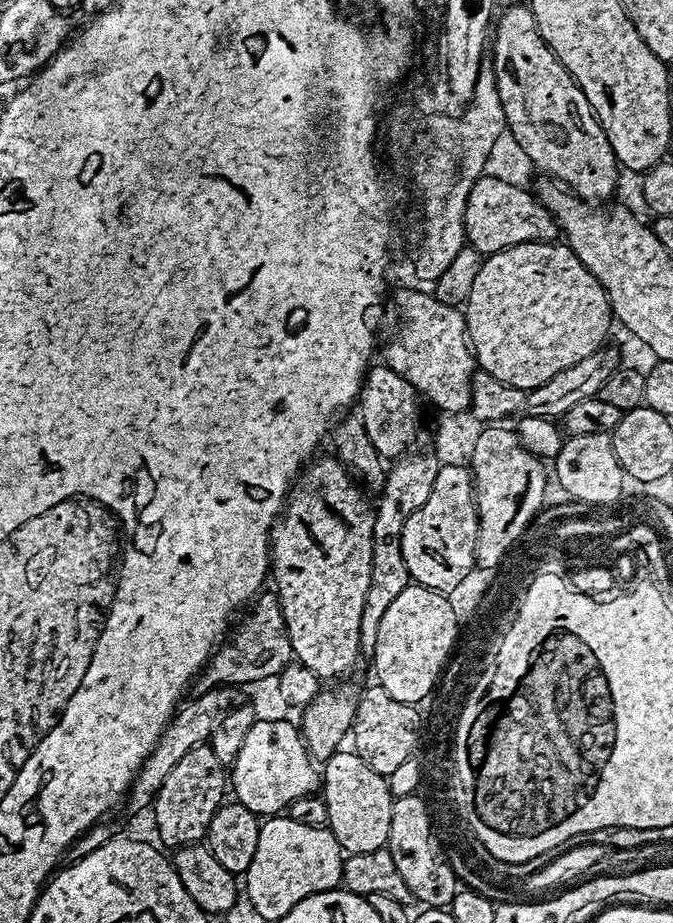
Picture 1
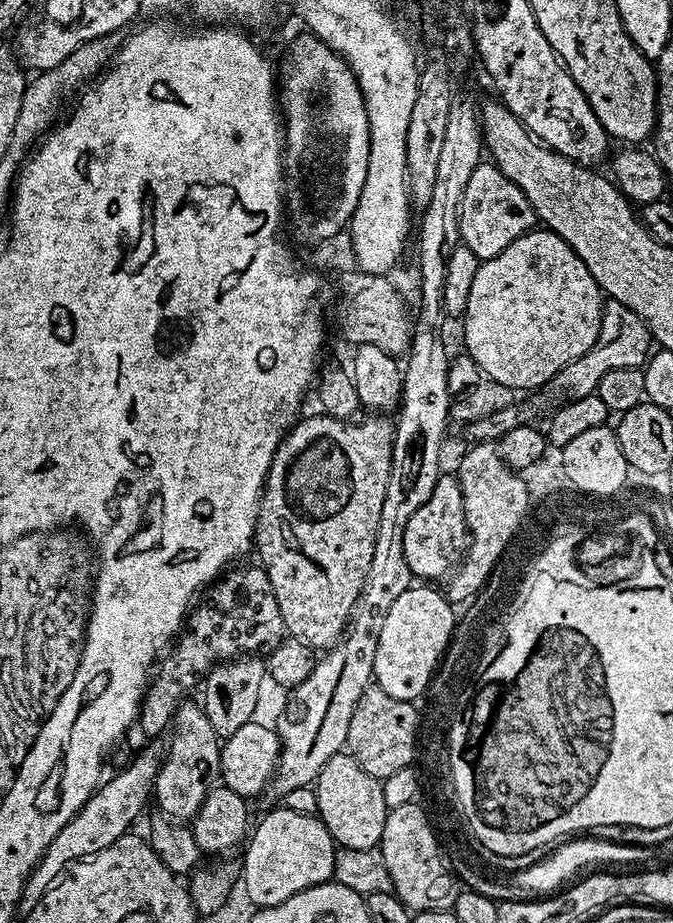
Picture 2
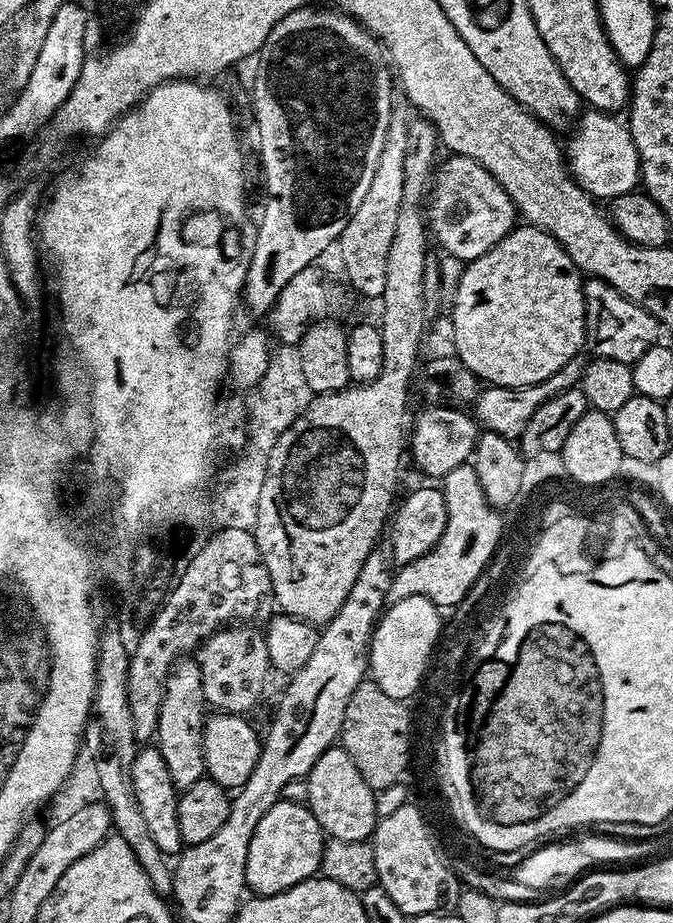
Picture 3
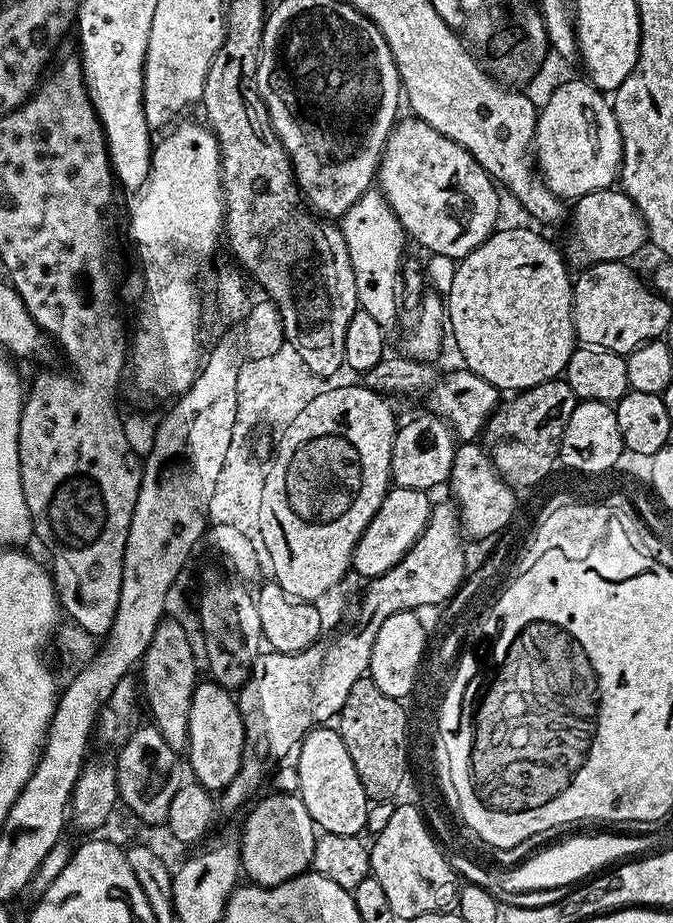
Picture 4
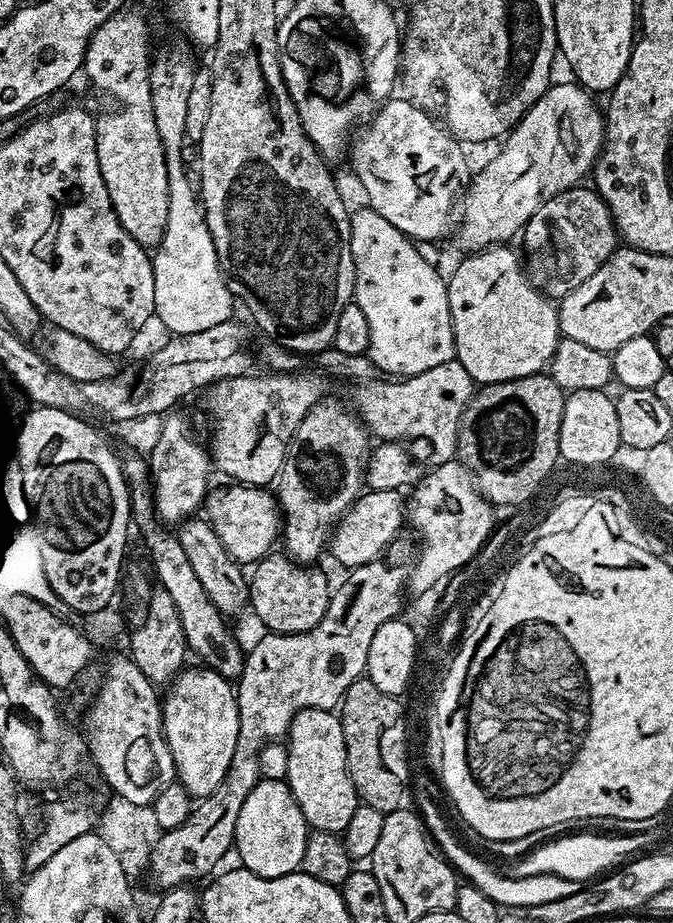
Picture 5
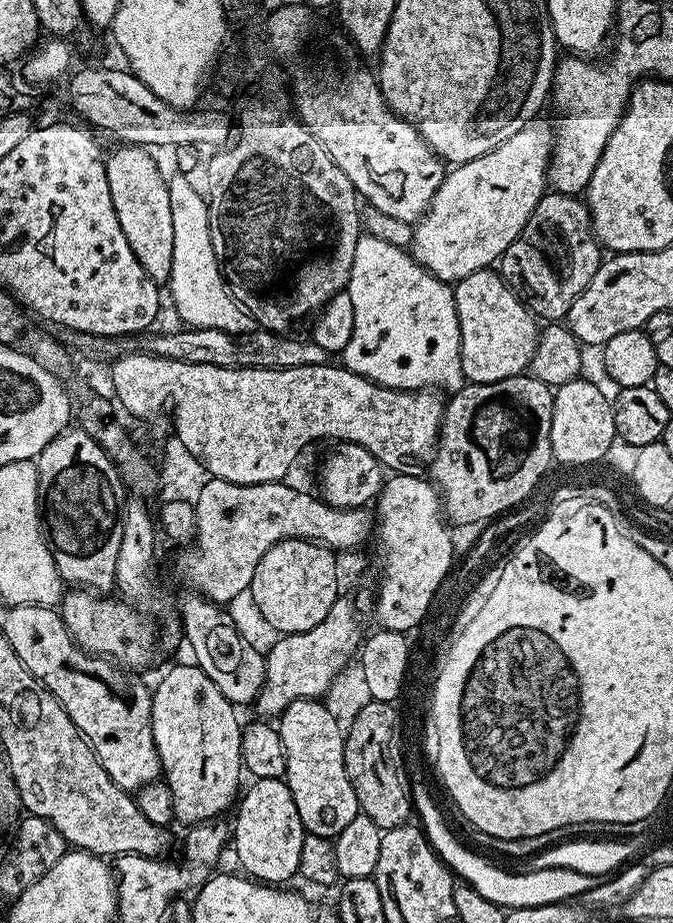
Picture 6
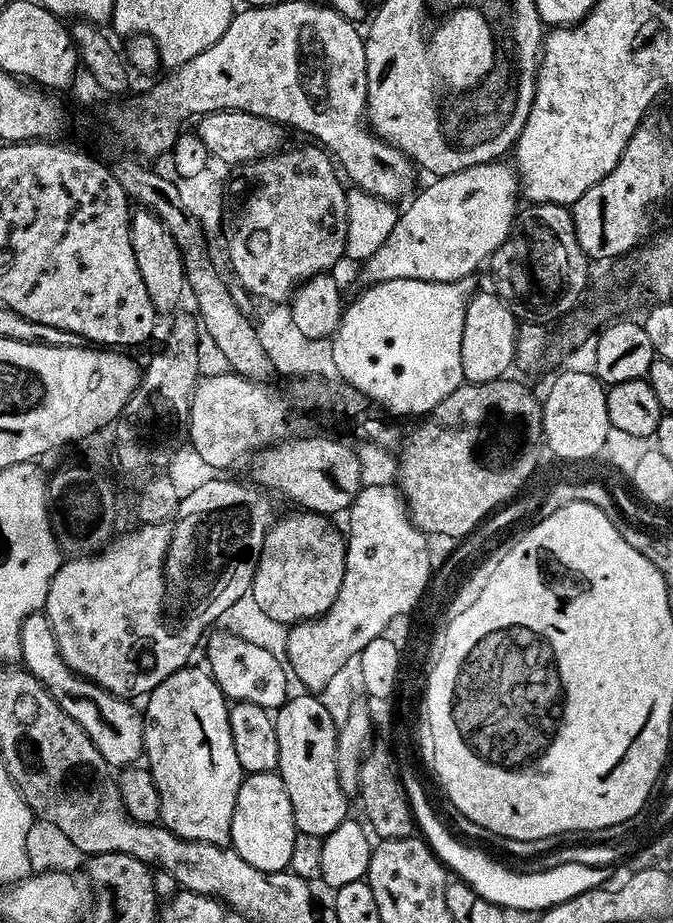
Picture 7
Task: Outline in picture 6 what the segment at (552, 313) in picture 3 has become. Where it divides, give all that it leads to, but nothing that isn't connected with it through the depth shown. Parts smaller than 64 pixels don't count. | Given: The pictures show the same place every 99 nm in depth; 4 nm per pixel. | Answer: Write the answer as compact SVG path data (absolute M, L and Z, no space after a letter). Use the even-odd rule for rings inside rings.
M483 268L455 281L454 291L465 381L489 384L521 375L531 365L536 342L540 338L537 317L512 293L499 271L492 268Z

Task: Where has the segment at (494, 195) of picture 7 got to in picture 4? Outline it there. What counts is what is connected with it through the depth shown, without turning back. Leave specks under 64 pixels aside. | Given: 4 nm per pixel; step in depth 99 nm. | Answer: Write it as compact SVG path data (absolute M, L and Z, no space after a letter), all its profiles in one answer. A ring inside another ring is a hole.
M587 79L568 80L560 84L542 104L536 117L534 164L542 173L546 187L565 202L573 202L591 191L613 187L620 175L622 162L622 138L618 130L611 99Z

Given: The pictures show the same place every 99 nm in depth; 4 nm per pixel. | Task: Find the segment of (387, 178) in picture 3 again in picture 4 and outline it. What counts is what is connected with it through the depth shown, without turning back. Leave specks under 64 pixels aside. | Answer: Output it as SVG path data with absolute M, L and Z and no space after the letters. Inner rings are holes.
M379 190L364 192L362 198L358 198L358 202L354 202L354 206L350 206L350 210L346 210L346 214L339 217L338 223L346 238L346 250L350 256L350 266L354 270L357 305L366 314L371 314L379 324L391 325L391 320L396 316L396 304L398 308L398 277L402 261L406 256L404 253L404 240L406 241L404 227L398 222L390 202L386 202L386 198Z

